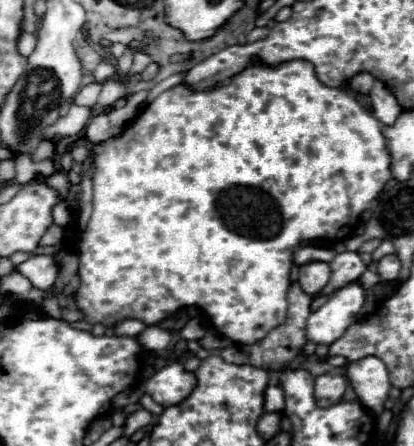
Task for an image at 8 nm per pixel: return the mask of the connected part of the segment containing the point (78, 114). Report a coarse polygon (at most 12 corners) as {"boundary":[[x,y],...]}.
{"boundary":[[73,102],[69,112],[43,130],[43,138],[77,136],[89,122],[91,108]]}

